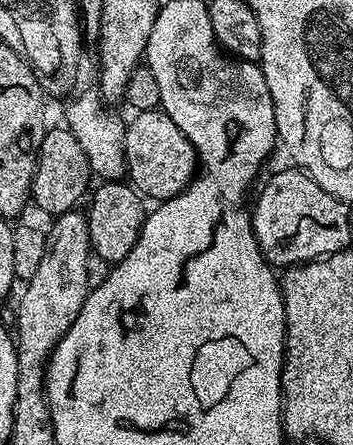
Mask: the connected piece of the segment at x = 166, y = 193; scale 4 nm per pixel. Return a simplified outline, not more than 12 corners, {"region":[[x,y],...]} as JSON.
{"region":[[161,108],[126,125],[126,177],[161,203],[199,168],[190,140]]}

